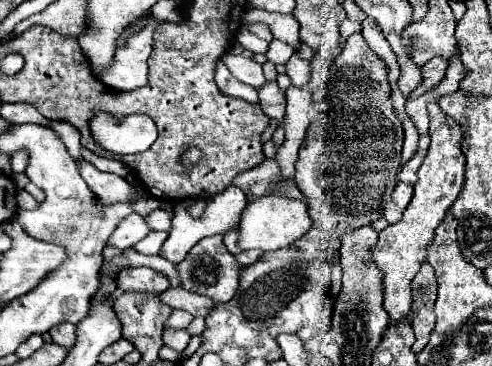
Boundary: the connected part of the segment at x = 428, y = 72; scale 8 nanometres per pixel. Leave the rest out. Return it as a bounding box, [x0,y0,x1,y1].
[409,57,449,99]

